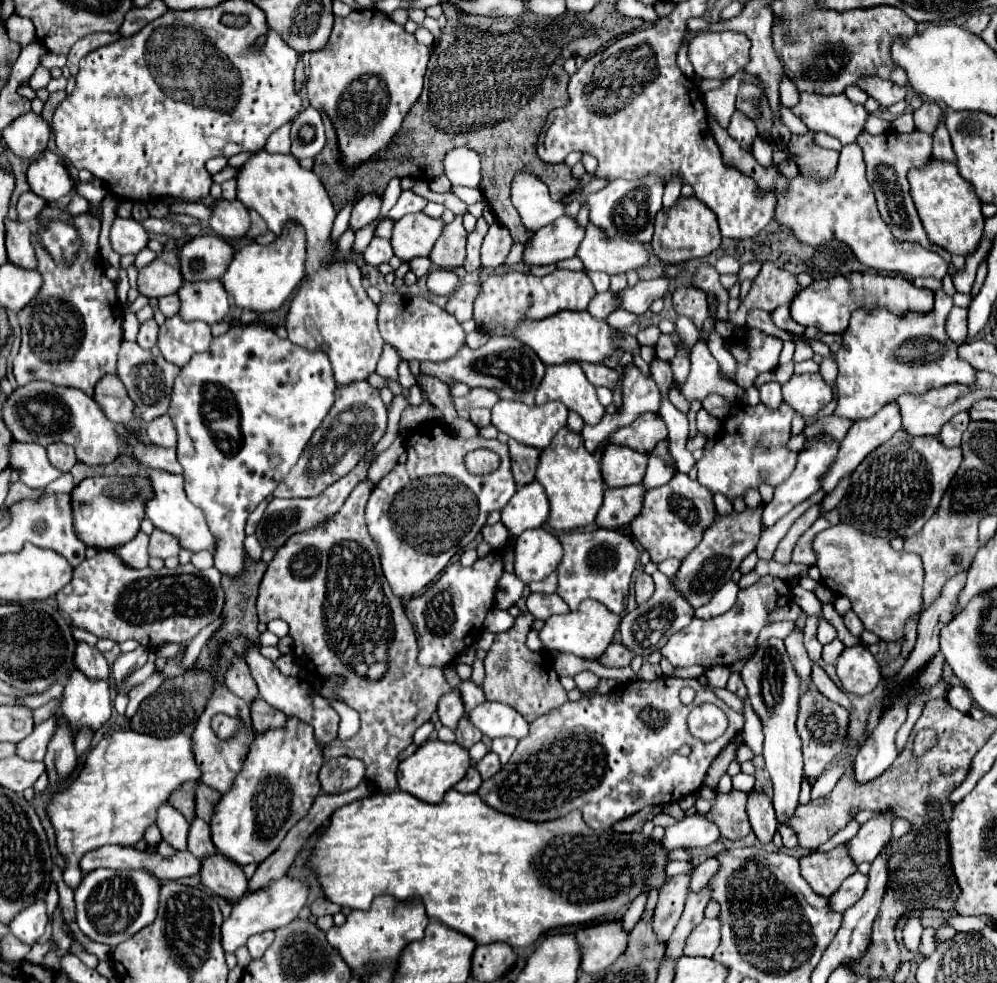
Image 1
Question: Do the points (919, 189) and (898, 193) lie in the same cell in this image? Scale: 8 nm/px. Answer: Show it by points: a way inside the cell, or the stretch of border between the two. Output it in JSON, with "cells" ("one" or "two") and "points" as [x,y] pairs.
{"cells":"two","points":[[932,156],[924,165],[910,169],[907,176],[910,195],[920,216],[920,221],[922,221],[924,229],[928,234],[928,239],[932,243]]}

